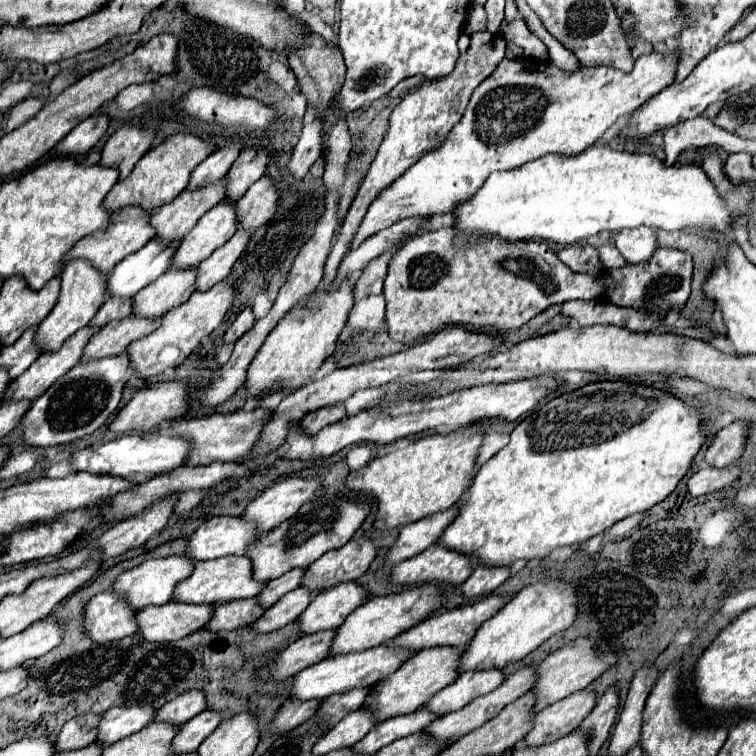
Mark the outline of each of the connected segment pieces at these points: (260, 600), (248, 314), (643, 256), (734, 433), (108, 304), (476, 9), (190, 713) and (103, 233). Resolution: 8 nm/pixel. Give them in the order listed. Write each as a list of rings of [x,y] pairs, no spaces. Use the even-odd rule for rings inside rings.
[[[291,570],[291,572],[287,572],[285,576],[281,576],[281,578],[277,578],[277,580],[271,580],[271,582],[255,596],[257,604],[259,604],[263,610],[271,608],[283,594],[287,594],[287,592],[291,592],[291,590],[295,590],[295,588],[299,586],[299,582],[301,582],[301,578],[303,578],[303,572],[305,572],[305,570]]]
[[[245,308],[245,310],[235,318],[235,322],[229,326],[229,330],[225,332],[225,342],[235,342],[235,340],[241,338],[253,324],[255,324],[255,314],[253,314],[251,308]]]
[[[625,228],[617,232],[615,246],[629,264],[643,264],[659,248],[657,232],[655,228]]]
[[[741,420],[719,430],[713,436],[713,440],[705,452],[707,464],[711,464],[715,468],[725,468],[725,466],[737,462],[739,456],[743,454],[745,434],[747,434],[747,422],[741,422]]]
[[[109,298],[103,302],[99,312],[93,316],[89,322],[91,328],[103,328],[111,320],[123,320],[131,314],[131,298],[129,300],[119,300],[119,298]]]
[[[475,5],[469,8],[465,15],[462,32],[472,34],[476,31],[484,31],[486,26],[486,13],[483,6]]]
[[[189,690],[181,696],[177,696],[175,700],[167,702],[163,708],[159,708],[153,722],[169,722],[173,726],[181,726],[181,724],[185,724],[187,720],[191,720],[193,716],[197,716],[203,710],[205,710],[203,692]]]
[[[123,208],[121,212],[115,212],[109,220],[109,226],[105,230],[99,230],[83,240],[79,240],[79,244],[75,244],[63,264],[69,264],[75,258],[83,258],[87,260],[93,268],[97,268],[101,274],[109,274],[111,268],[115,268],[123,258],[127,258],[129,254],[141,250],[149,240],[153,238],[153,228],[149,226],[149,216],[147,212],[143,212],[141,208]]]

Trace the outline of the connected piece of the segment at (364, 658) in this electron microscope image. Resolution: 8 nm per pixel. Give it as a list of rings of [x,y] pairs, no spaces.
[[[377,646],[377,648],[369,648],[363,652],[351,652],[351,654],[343,654],[343,656],[329,656],[325,660],[321,660],[319,664],[313,664],[305,670],[301,670],[299,674],[293,676],[293,682],[289,686],[289,698],[305,702],[305,700],[323,700],[331,694],[339,694],[339,692],[349,692],[355,688],[371,688],[375,686],[379,680],[387,678],[391,672],[395,672],[405,660],[409,658],[407,652],[397,650],[397,648],[389,648],[389,646]]]

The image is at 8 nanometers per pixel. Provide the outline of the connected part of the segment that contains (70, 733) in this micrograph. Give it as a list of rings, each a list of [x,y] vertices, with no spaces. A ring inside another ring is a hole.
[[[85,714],[85,716],[75,716],[69,720],[61,732],[55,736],[55,750],[57,752],[71,752],[71,750],[81,750],[89,746],[95,736],[97,736],[97,724],[101,716]]]

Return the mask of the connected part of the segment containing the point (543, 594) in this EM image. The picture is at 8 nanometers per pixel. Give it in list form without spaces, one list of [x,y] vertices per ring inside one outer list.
[[[559,580],[525,586],[513,600],[509,600],[491,620],[487,620],[477,630],[471,644],[465,646],[459,658],[457,676],[461,676],[461,672],[477,672],[491,668],[501,670],[509,662],[523,660],[547,638],[569,628],[571,622],[575,620],[575,614],[577,614],[577,600],[573,586],[561,584]]]

